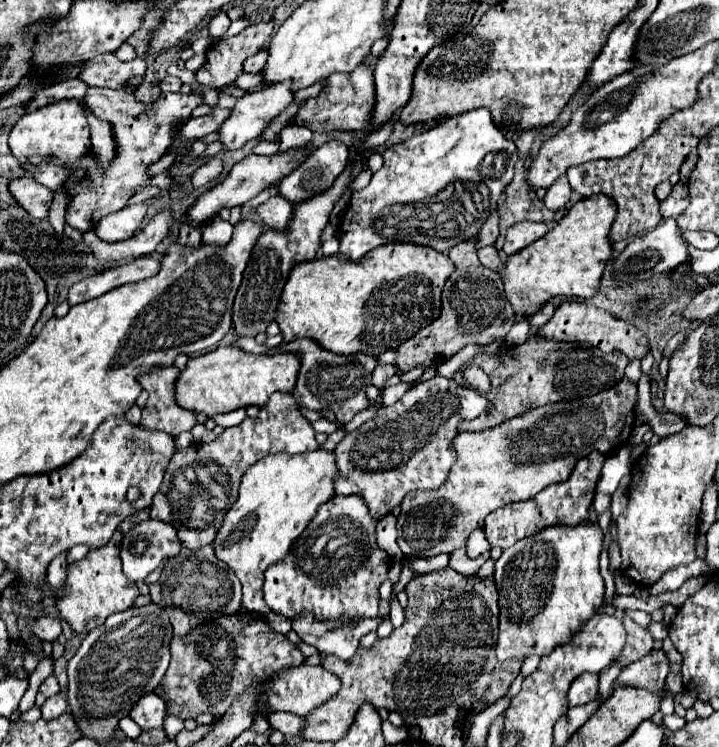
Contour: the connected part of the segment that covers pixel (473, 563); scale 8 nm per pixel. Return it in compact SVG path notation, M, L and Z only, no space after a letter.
M458 548L456 552L450 554L450 562L448 562L448 566L450 566L452 570L464 574L464 576L472 576L472 574L476 574L476 572L480 570L480 566L482 566L488 558L490 558L490 554L484 552L484 554L480 554L480 556L472 560L472 558L466 556L464 548Z

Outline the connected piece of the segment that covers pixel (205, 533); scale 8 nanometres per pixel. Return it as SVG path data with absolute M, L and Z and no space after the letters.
M276 392L268 398L268 402L260 408L256 418L246 418L244 422L240 422L234 428L226 428L214 442L210 444L190 444L188 448L180 448L176 450L176 454L172 456L166 472L164 472L164 480L160 490L154 494L152 506L150 506L150 518L158 518L164 520L168 524L172 524L176 528L178 540L182 542L184 548L200 548L206 544L212 544L214 536L216 536L216 528L220 528L220 520L224 520L224 512L236 502L238 496L238 484L242 474L256 464L260 458L268 456L268 454L302 454L302 452L310 452L318 448L318 442L314 438L314 430L310 426L310 422L298 412L298 402L292 394L284 394L284 392Z

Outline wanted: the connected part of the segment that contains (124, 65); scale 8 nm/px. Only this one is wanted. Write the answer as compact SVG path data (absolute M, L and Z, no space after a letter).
M105 53L87 61L78 78L88 86L124 90L134 76L144 76L144 70L146 62L142 58L122 62L114 53Z

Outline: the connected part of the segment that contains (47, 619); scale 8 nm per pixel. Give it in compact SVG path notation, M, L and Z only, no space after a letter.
M38 616L36 622L32 624L32 632L40 638L40 640L56 640L62 634L62 626L60 620L52 618L52 616Z

